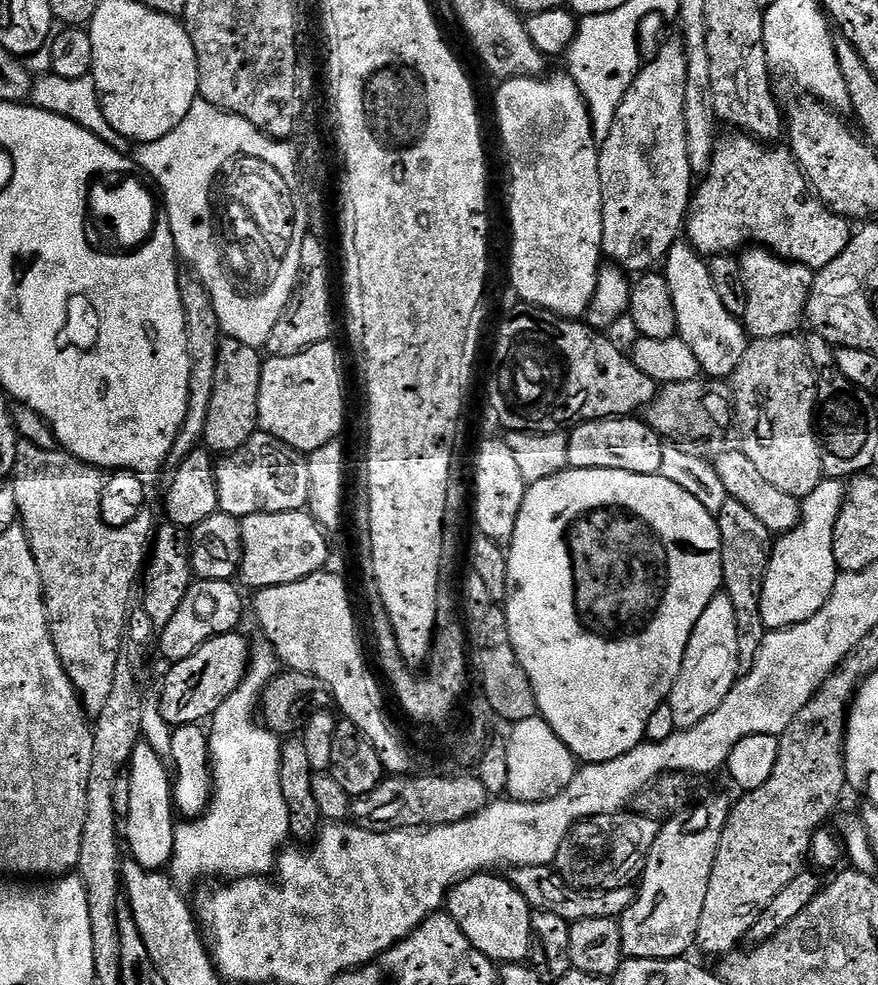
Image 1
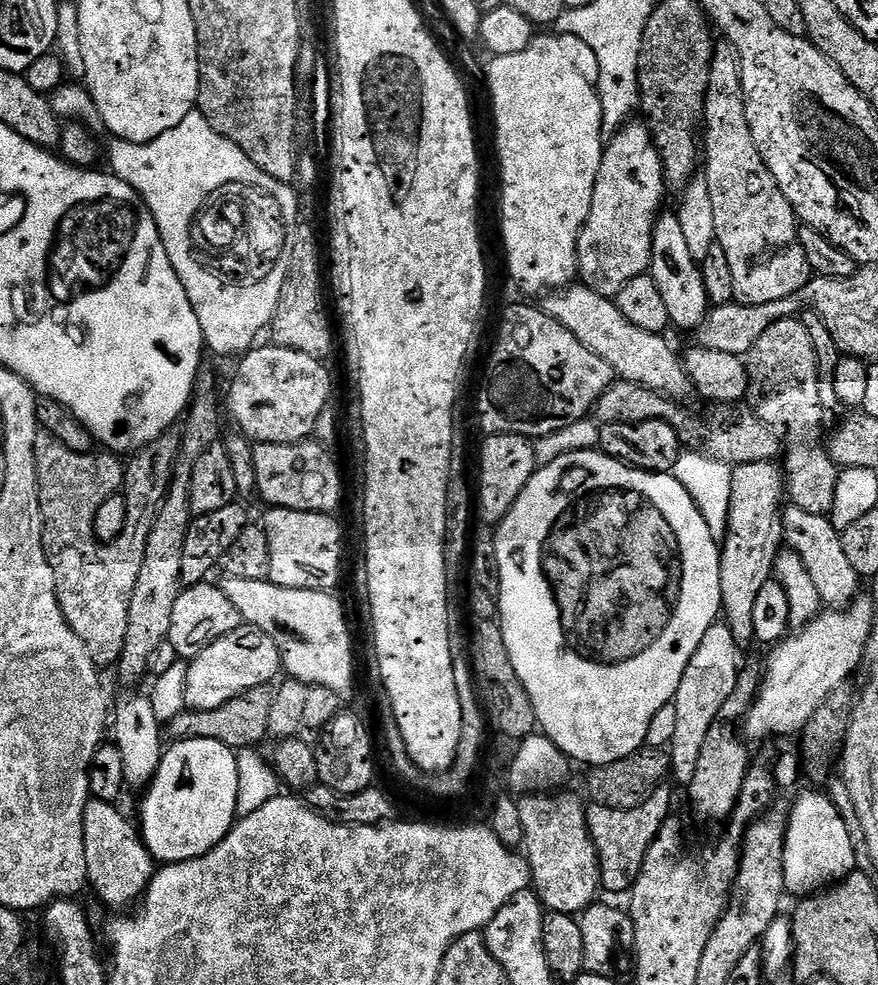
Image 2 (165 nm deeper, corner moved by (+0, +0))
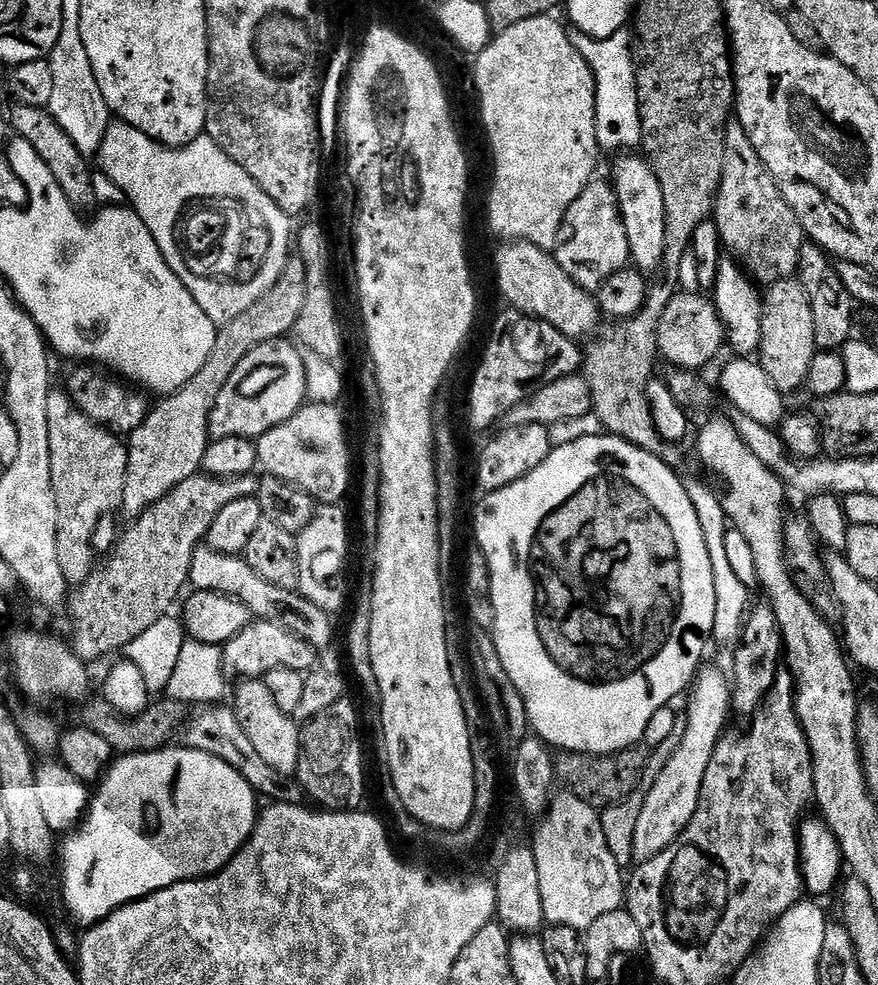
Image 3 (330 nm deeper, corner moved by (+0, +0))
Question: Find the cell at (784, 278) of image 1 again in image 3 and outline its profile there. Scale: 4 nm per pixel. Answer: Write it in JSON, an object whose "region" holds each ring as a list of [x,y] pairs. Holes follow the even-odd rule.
{"region":[[[739,122],[729,123],[726,130],[726,150],[722,150],[722,182],[716,195],[714,219],[718,226],[721,245],[727,251],[728,248],[732,251],[731,259],[739,262],[753,281],[767,286],[797,275],[800,267],[800,251],[806,242],[804,227],[798,222],[794,210],[790,210],[786,198],[782,198],[774,178],[766,170],[762,158],[758,158],[754,142],[750,142],[750,137],[747,136],[746,130],[742,130]]]}

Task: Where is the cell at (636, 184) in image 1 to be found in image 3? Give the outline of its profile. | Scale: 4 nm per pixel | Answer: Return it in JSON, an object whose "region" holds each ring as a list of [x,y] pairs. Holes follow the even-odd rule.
{"region":[[[593,182],[574,198],[564,219],[562,239],[554,249],[558,266],[570,274],[578,286],[595,290],[610,274],[621,272],[629,267],[632,255],[630,242],[626,239],[626,226],[622,222],[620,207],[616,201],[616,189],[611,183]]]}

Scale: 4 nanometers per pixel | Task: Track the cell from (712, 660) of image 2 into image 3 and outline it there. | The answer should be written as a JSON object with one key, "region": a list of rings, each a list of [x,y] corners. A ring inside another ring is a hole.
{"region":[[[701,667],[696,673],[695,681],[690,689],[692,701],[688,704],[686,734],[682,734],[682,746],[674,750],[674,758],[662,766],[662,774],[654,782],[650,794],[646,794],[646,802],[642,806],[642,814],[638,814],[638,827],[634,829],[634,854],[636,860],[643,862],[662,854],[669,848],[694,818],[694,810],[698,810],[698,802],[702,794],[702,778],[706,778],[706,766],[710,766],[710,758],[714,758],[714,750],[720,737],[725,735],[730,717],[732,690],[730,680],[716,668]]]}

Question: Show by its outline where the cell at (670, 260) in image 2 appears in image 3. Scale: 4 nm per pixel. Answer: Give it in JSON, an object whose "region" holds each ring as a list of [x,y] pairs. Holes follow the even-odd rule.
{"region":[[[624,154],[619,158],[621,160],[612,168],[610,180],[616,189],[616,201],[626,226],[631,263],[645,274],[656,274],[661,271],[666,250],[666,202],[662,202],[662,186],[658,186],[658,178],[647,160],[636,154]]]}

